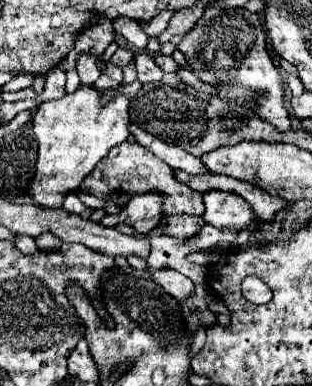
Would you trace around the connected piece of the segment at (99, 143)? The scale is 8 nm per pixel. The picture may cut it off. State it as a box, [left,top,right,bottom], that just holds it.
[29,84,129,208]

